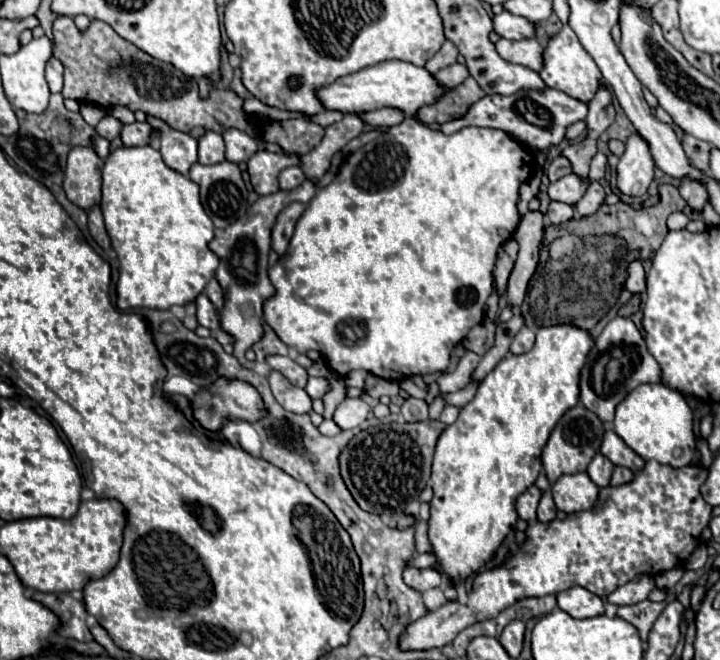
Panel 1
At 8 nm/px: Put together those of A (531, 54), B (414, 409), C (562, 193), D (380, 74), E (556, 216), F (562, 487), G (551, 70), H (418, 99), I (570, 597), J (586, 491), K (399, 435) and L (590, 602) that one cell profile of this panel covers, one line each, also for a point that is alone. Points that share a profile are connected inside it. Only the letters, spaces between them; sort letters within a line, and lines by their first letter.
A
B
C
D H
E
F J
G
I L
K

